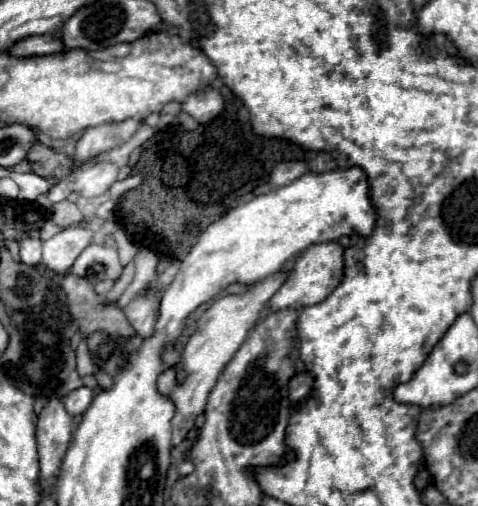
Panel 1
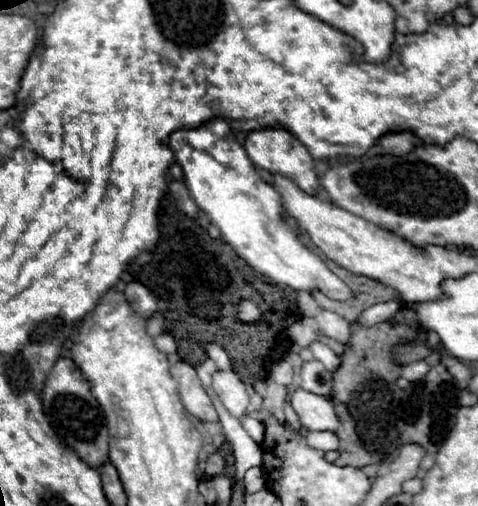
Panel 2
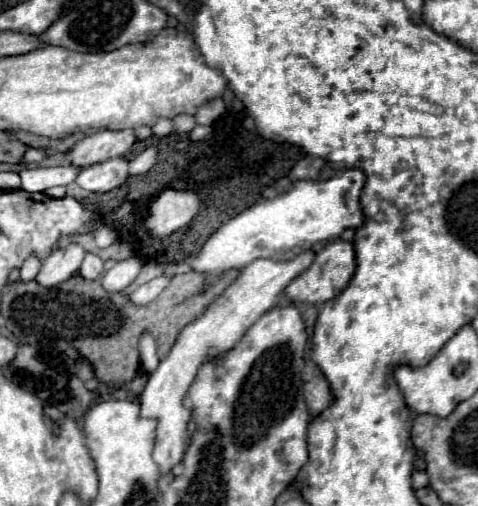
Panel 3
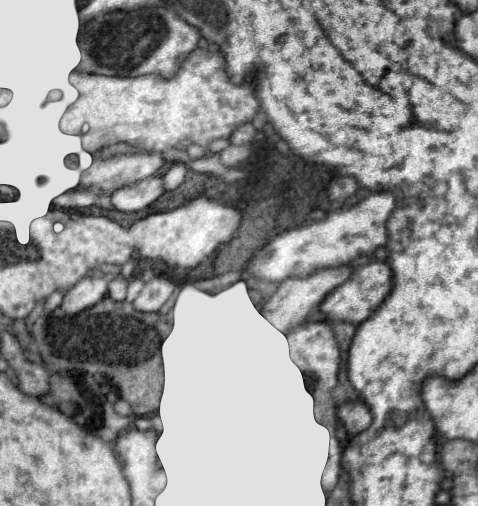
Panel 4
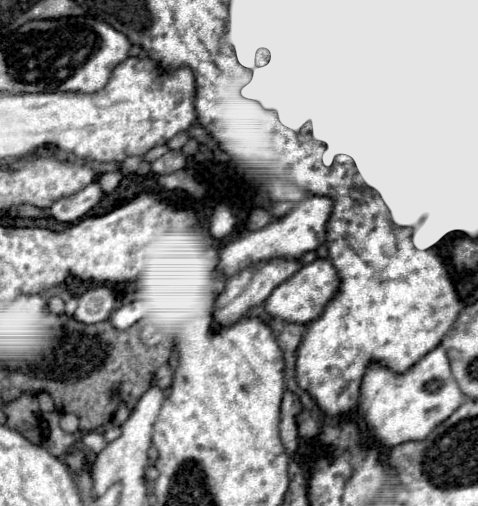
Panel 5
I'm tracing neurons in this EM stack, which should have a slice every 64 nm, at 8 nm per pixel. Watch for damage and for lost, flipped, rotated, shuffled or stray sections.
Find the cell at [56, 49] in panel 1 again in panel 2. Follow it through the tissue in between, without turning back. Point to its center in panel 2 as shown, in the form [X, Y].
[114, 492]

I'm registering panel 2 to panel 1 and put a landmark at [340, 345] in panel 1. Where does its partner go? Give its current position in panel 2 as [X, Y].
[346, 121]

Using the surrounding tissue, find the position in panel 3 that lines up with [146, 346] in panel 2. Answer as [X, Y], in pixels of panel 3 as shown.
[159, 105]

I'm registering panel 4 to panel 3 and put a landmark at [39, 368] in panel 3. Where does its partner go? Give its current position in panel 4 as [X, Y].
[68, 389]

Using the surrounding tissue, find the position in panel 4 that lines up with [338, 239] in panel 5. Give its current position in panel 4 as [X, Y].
[402, 239]

